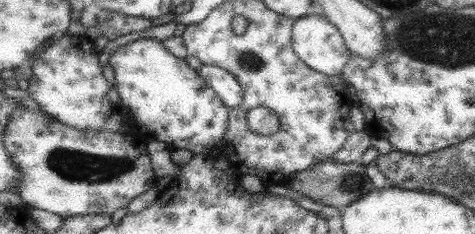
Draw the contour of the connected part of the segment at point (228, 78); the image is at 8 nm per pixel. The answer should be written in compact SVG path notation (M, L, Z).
M200 65L198 75L204 79L204 83L216 93L216 97L228 109L234 109L244 101L242 99L242 87L240 87L238 79L232 73L228 73L226 69L212 67L212 65Z

